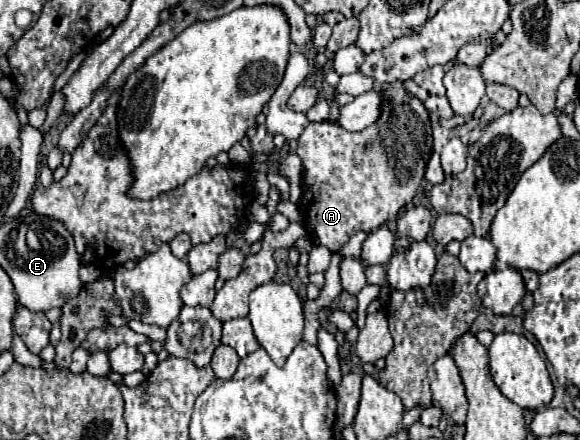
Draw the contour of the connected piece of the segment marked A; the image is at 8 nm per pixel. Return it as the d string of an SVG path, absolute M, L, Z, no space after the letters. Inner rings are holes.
M397 81L397 85L383 85L383 93L387 95L387 99L393 101L385 101L385 109L377 125L371 125L369 129L359 133L349 133L341 129L341 125L331 121L309 123L299 137L297 155L301 157L305 167L303 197L299 201L301 215L313 243L325 245L329 251L337 251L339 247L343 247L357 231L369 233L387 223L387 219L397 215L399 209L405 207L405 203L409 203L421 189L425 163L433 143L429 113L419 99L403 91L401 81ZM367 143L371 145L371 149L365 149Z

